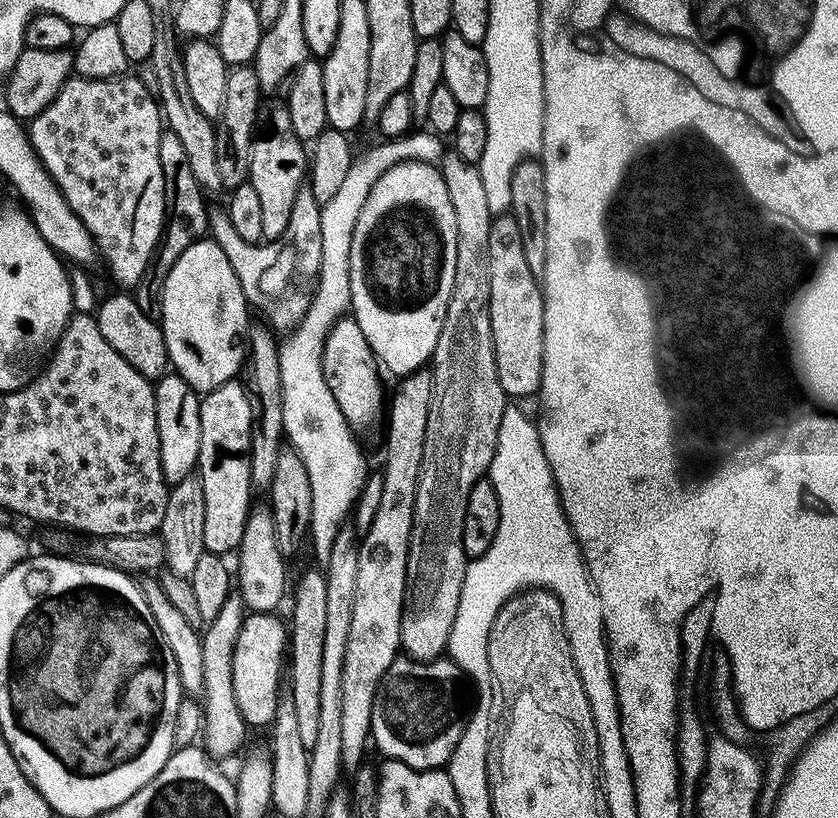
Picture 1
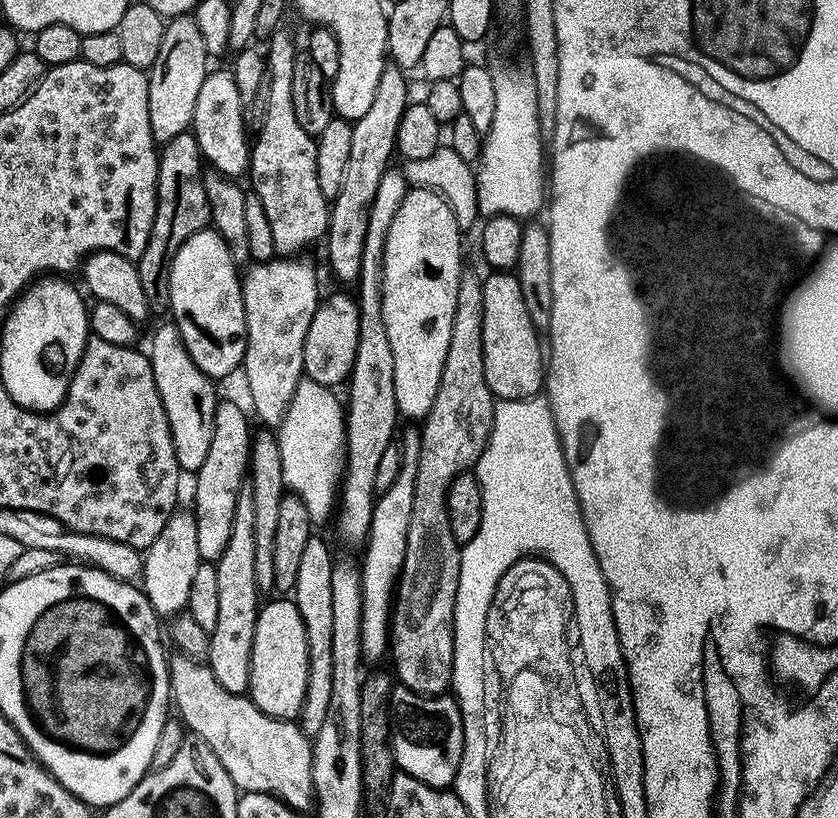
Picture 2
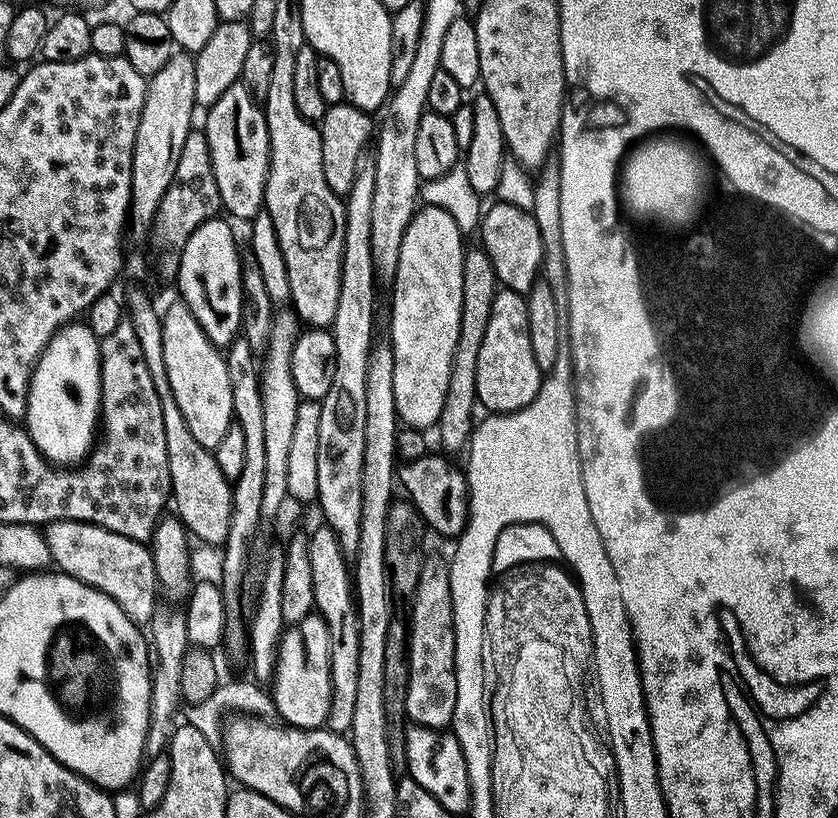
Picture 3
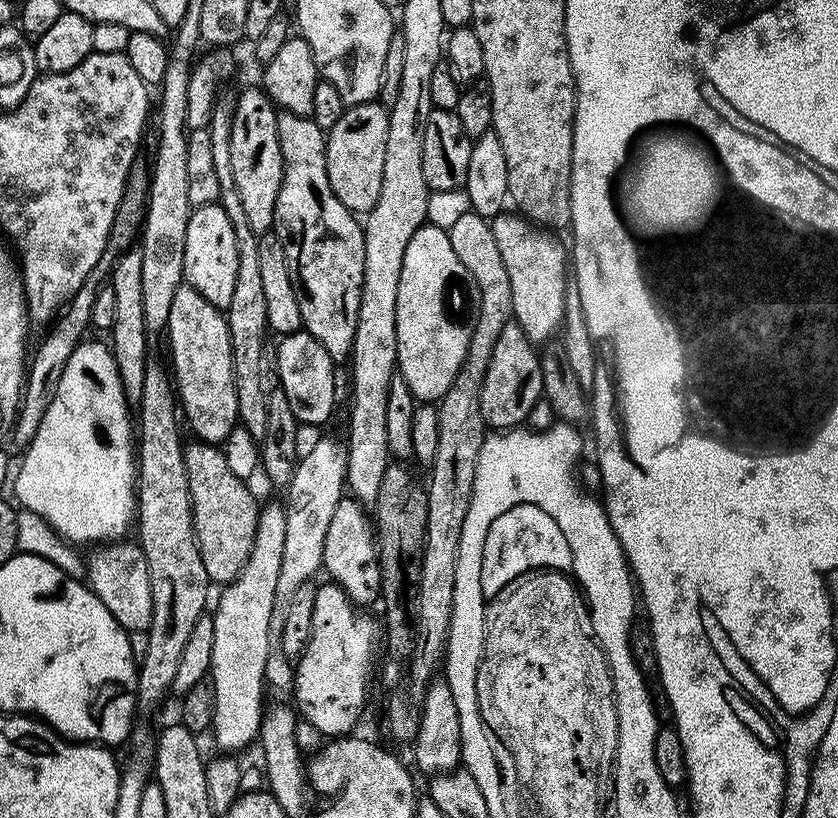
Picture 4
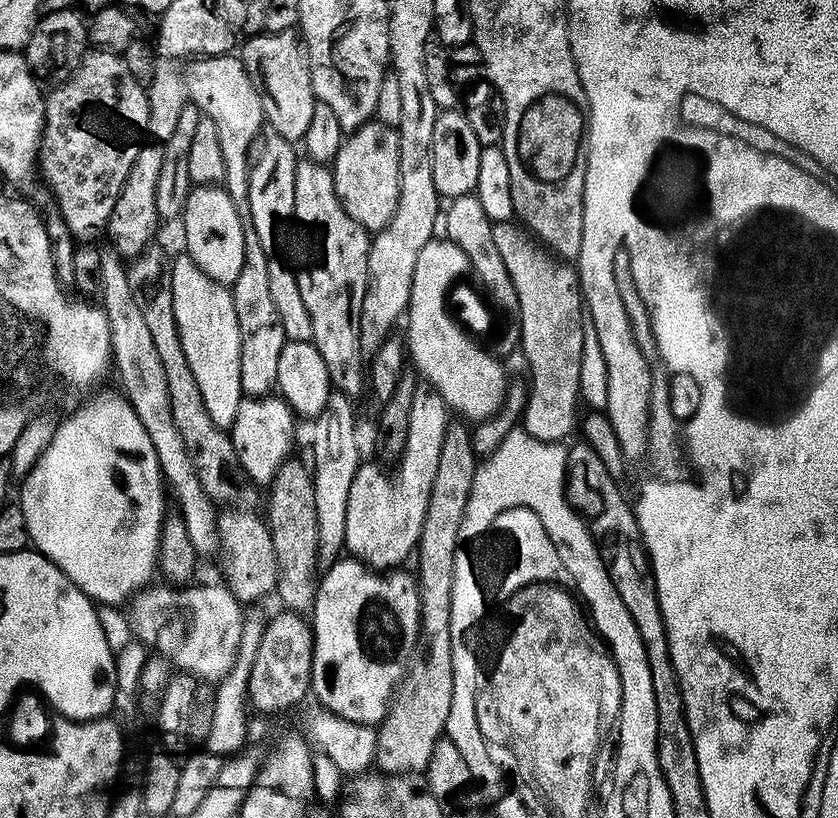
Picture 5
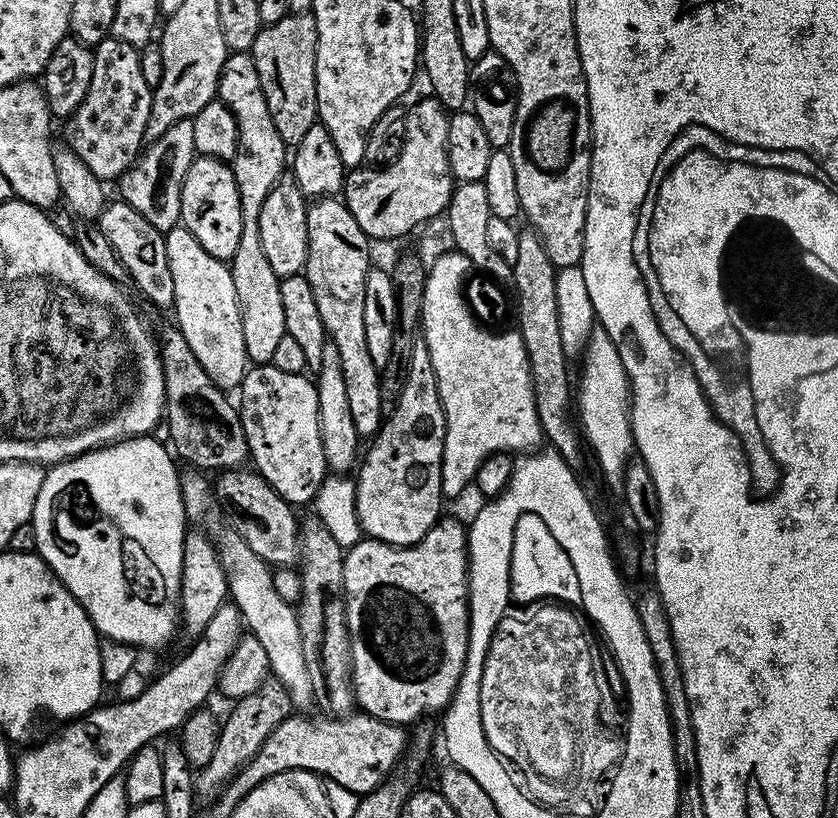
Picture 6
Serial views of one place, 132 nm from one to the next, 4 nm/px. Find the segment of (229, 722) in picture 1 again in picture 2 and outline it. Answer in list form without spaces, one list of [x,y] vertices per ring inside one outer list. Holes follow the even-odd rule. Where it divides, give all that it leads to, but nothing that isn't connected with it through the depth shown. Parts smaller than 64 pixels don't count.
[[[245,486],[238,494],[238,506],[234,506],[230,542],[215,561],[218,574],[218,622],[210,633],[210,646],[206,663],[224,694],[244,694],[250,682],[250,654],[254,646],[256,614],[262,607],[262,593],[254,578],[254,498],[251,487]]]

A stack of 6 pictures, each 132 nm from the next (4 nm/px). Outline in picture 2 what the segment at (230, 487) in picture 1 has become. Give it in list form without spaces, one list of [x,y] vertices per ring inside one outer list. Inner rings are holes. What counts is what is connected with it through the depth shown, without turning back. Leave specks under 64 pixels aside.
[[[221,399],[214,414],[214,434],[210,438],[210,450],[206,462],[195,473],[196,508],[194,515],[199,524],[198,554],[201,561],[215,562],[220,559],[226,542],[230,542],[230,530],[234,506],[238,506],[238,494],[245,487],[248,470],[248,454],[252,451],[253,429],[248,429],[249,413],[232,400]],[[248,415],[248,416],[247,416]]]

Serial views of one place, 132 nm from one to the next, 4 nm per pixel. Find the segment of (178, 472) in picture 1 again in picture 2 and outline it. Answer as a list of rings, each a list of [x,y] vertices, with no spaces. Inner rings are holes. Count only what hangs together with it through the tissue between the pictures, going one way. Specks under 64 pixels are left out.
[[[167,322],[152,336],[150,359],[154,370],[154,382],[166,410],[170,434],[174,442],[174,454],[178,458],[181,473],[195,474],[206,462],[210,450],[210,438],[214,434],[214,414],[218,403],[217,385],[209,376],[202,374],[190,358],[175,323]]]

